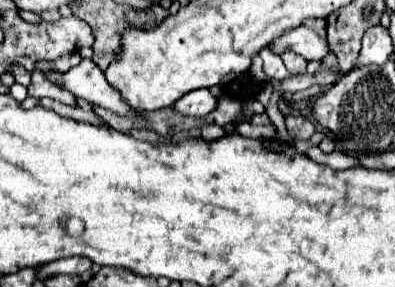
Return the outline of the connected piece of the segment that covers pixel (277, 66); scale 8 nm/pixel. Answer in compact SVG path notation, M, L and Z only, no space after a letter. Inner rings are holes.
M264 48L260 50L260 56L264 60L264 72L268 78L274 78L274 80L284 80L290 76L290 72L286 70L282 58L278 54L272 54L270 48Z

